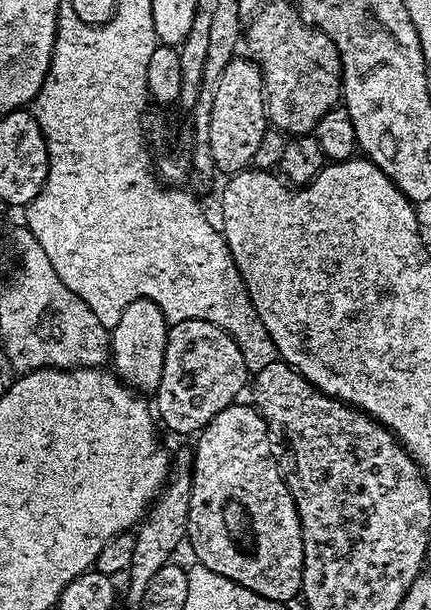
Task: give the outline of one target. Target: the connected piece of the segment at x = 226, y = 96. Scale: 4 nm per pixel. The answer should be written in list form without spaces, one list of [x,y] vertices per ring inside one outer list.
[[[238,56],[231,64],[227,64],[227,68],[223,68],[223,76],[219,76],[213,90],[209,143],[214,167],[220,173],[222,170],[225,176],[232,176],[238,170],[246,169],[253,161],[266,128],[265,86],[261,83],[261,70],[248,57]]]

